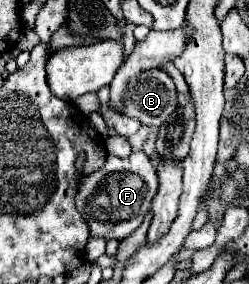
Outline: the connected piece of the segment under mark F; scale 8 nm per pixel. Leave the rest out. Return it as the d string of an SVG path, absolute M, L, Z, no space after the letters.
M132 152L128 158L118 158L108 154L104 166L88 176L78 176L76 210L88 220L90 238L104 240L124 240L130 236L144 220L148 206L156 194L158 176L152 160L144 152Z

